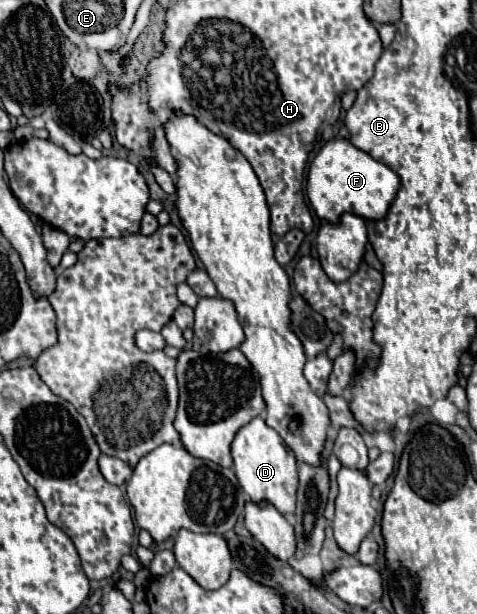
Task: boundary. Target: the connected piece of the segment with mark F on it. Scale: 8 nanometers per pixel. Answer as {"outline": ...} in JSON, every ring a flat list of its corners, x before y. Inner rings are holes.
{"outline":[[331,140,309,166,307,198,315,214,331,224,337,224,343,212,363,216,365,220,381,220,397,196,399,184,399,176,391,168,373,160,367,152,357,150,349,140]]}

